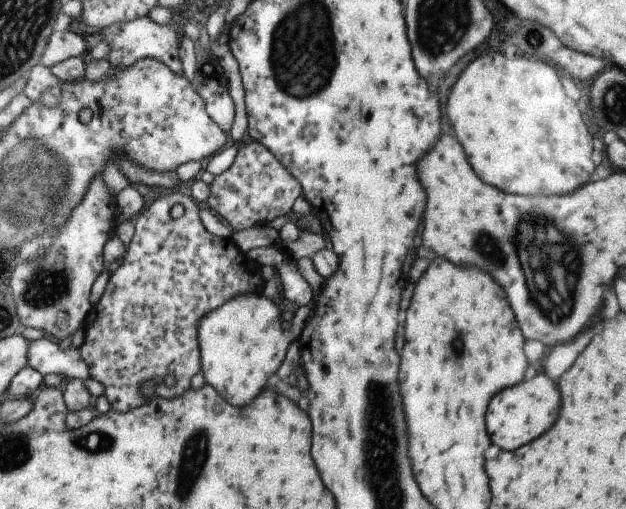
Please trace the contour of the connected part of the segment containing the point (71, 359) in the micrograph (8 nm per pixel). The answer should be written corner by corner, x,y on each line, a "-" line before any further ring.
43,337
29,342
27,356
25,356
26,366
39,372
42,377
49,374
58,375
64,381
73,380
73,378
84,381
91,378
87,364
79,356
76,344
65,350
60,350
58,345
59,343
55,344

